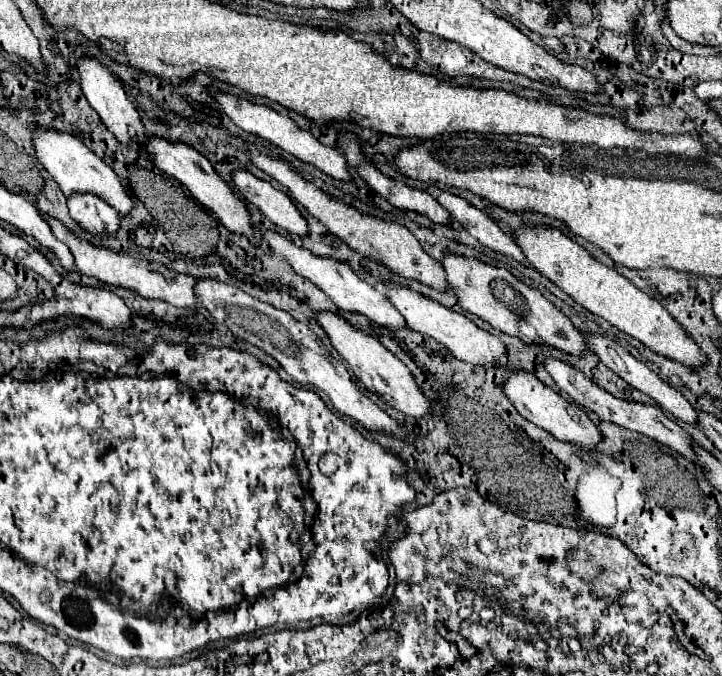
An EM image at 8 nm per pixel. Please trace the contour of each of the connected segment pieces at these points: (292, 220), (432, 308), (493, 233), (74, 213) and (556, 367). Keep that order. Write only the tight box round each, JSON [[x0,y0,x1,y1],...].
[[231,170,307,236],[383,282,507,366],[427,186,531,266],[67,194,119,234],[543,356,693,460]]

